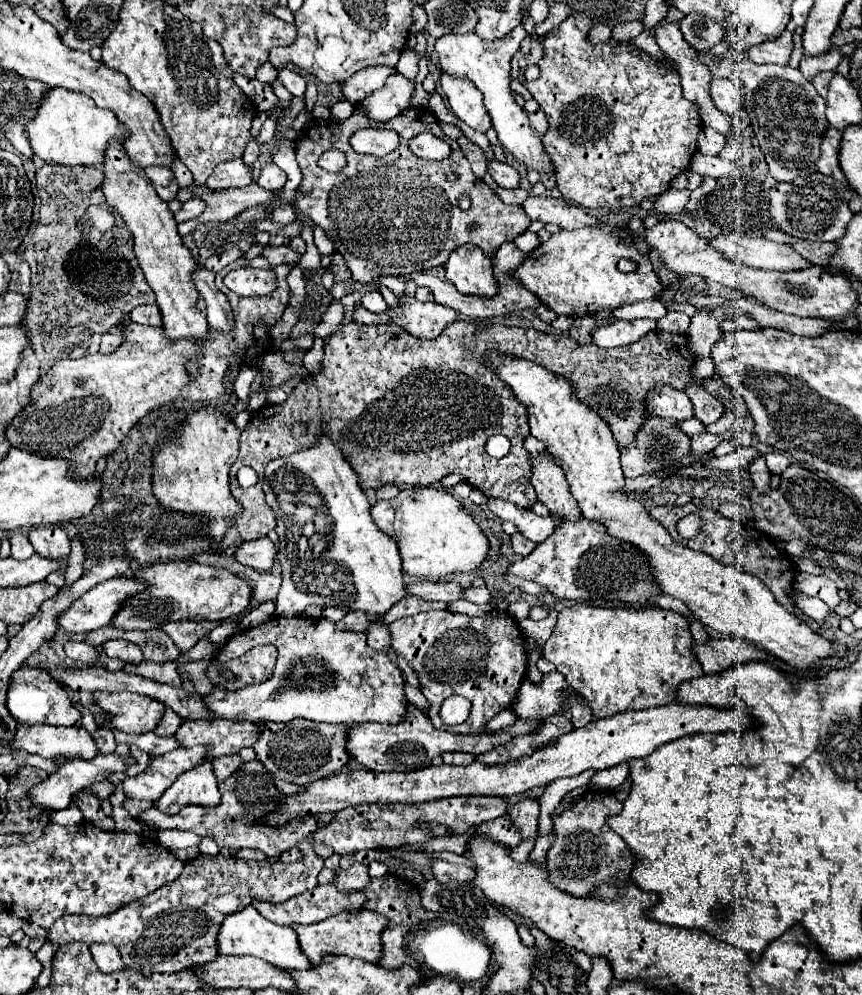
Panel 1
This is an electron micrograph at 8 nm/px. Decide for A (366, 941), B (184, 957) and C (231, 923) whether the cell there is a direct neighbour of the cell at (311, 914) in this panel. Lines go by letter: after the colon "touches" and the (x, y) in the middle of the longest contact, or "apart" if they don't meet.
A: touches (327, 917)
B: touches (282, 901)
C: touches (268, 919)

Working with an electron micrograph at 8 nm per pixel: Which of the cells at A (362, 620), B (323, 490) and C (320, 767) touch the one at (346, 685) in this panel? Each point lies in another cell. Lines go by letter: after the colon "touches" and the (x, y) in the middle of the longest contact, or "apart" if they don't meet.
A: touches (348, 630)
B: touches (373, 647)
C: touches (304, 719)

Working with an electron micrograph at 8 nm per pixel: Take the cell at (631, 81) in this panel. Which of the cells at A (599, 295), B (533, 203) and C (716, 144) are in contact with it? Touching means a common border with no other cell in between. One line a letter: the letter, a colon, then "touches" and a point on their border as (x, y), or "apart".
A: touches (613, 210)
B: touches (575, 203)
C: touches (697, 138)

